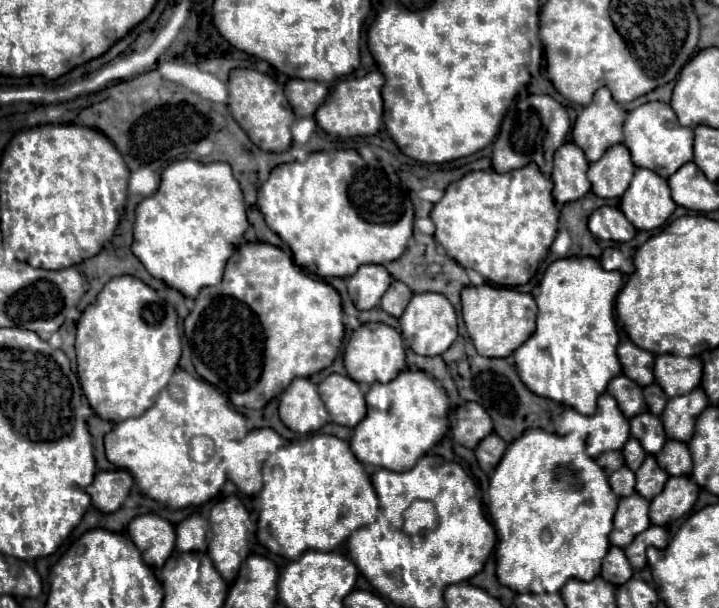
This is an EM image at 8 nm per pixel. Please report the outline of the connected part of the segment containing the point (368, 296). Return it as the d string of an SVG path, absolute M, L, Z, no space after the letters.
M380 264L360 266L358 272L346 280L348 294L358 310L372 310L392 284L392 276Z

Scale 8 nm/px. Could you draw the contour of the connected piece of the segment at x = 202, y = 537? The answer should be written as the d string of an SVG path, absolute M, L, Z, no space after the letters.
M192 514L176 526L176 550L180 552L206 552L208 520Z

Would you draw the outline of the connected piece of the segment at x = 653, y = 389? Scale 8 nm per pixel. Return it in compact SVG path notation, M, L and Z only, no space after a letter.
M650 384L644 388L644 398L646 398L646 404L648 404L648 410L654 414L654 416L660 416L662 410L664 410L664 404L666 404L666 394L662 392L662 388L658 384Z

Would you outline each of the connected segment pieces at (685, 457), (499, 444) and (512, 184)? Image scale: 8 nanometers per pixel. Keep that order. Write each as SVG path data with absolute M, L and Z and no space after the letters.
M668 440L660 454L656 454L656 460L668 476L690 476L692 472L692 456L684 442Z
M498 434L486 436L486 438L478 444L478 448L476 448L476 458L478 458L480 468L482 468L486 474L490 474L490 472L496 468L496 464L500 462L500 456L504 454L504 450L506 450L506 442L504 442Z
M536 164L498 174L491 170L466 174L458 182L452 182L446 188L446 194L440 202L434 204L430 218L436 226L434 238L446 250L446 254L464 268L472 268L484 276L486 282L496 286L522 286L538 270L538 262L548 254L550 244L558 234L558 210L552 198L552 180L546 178Z

